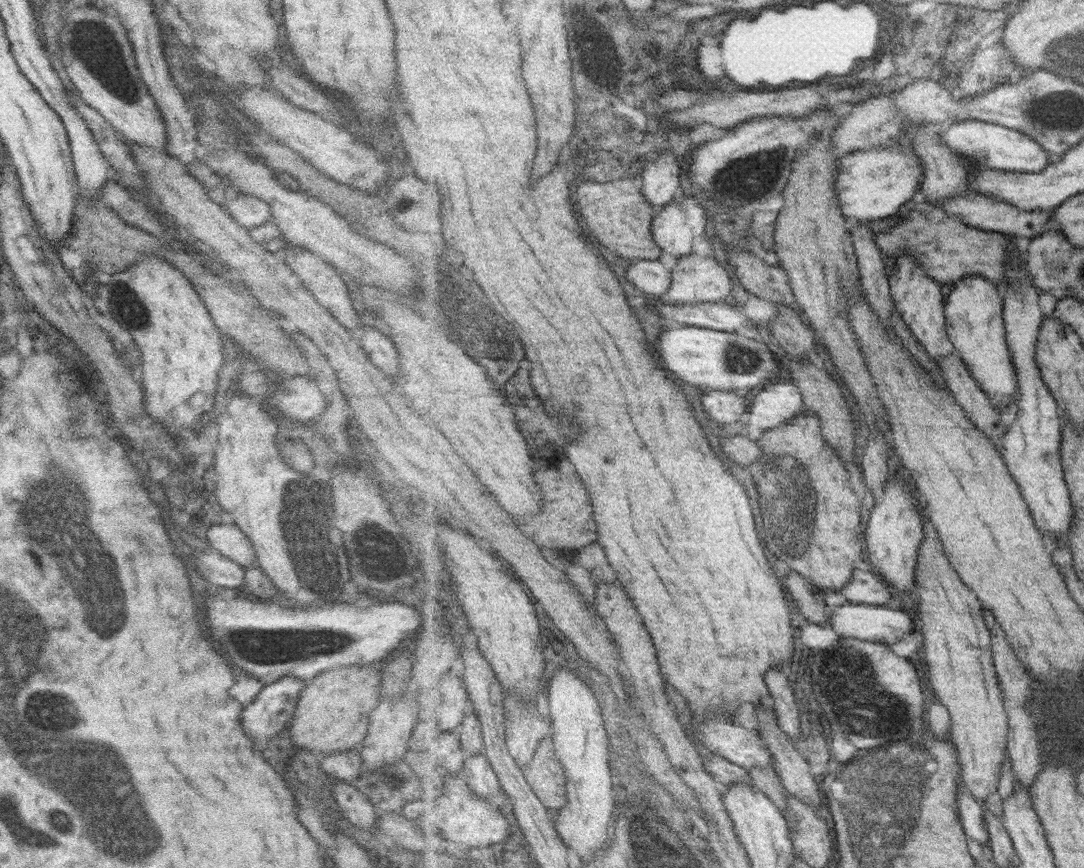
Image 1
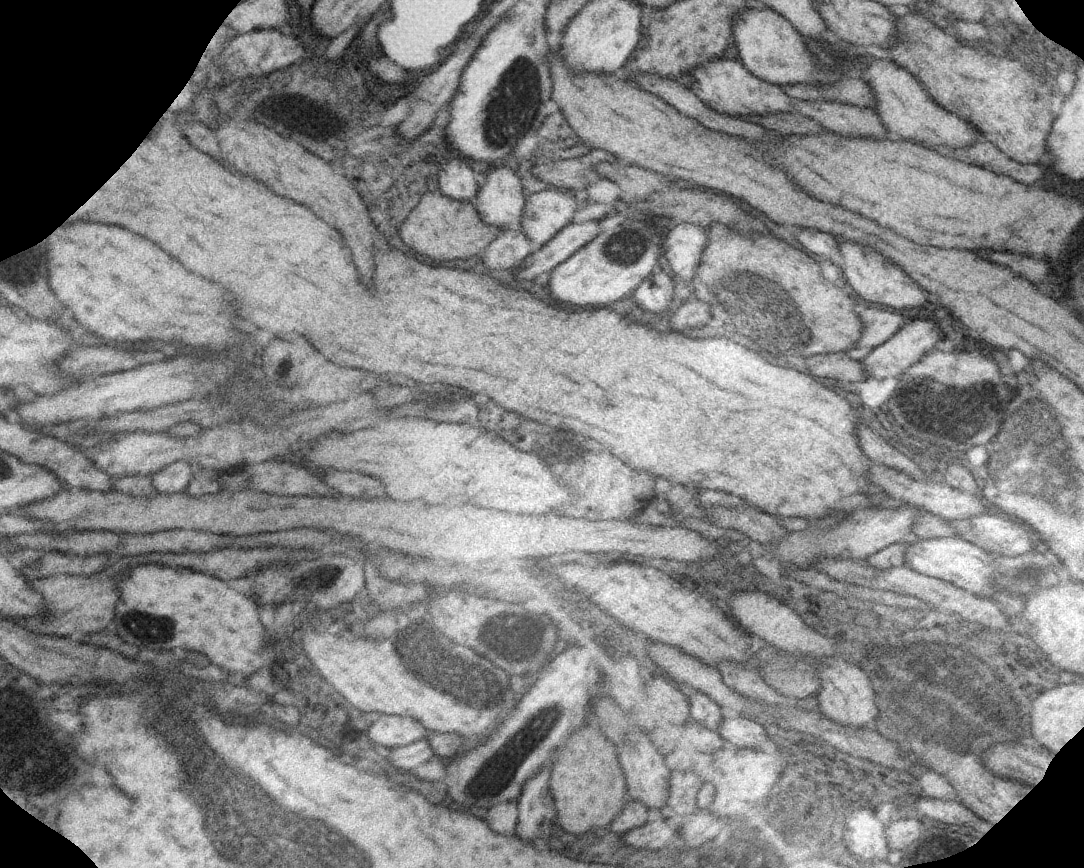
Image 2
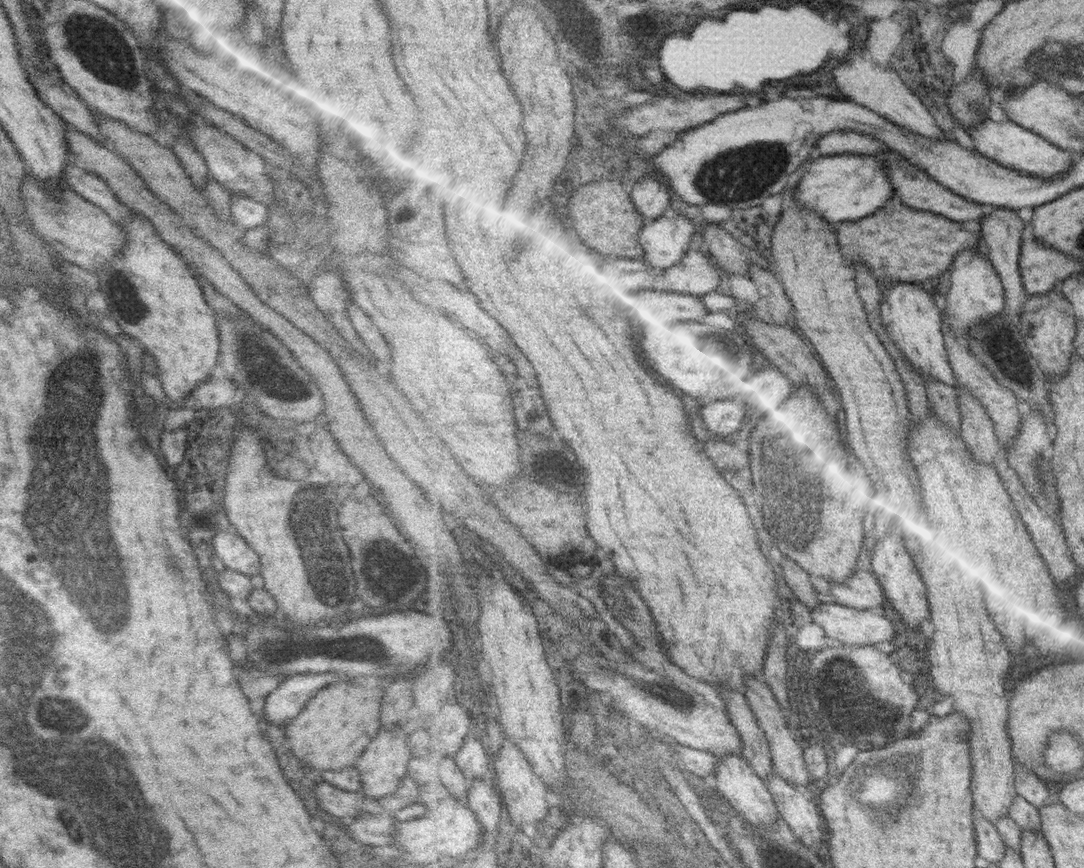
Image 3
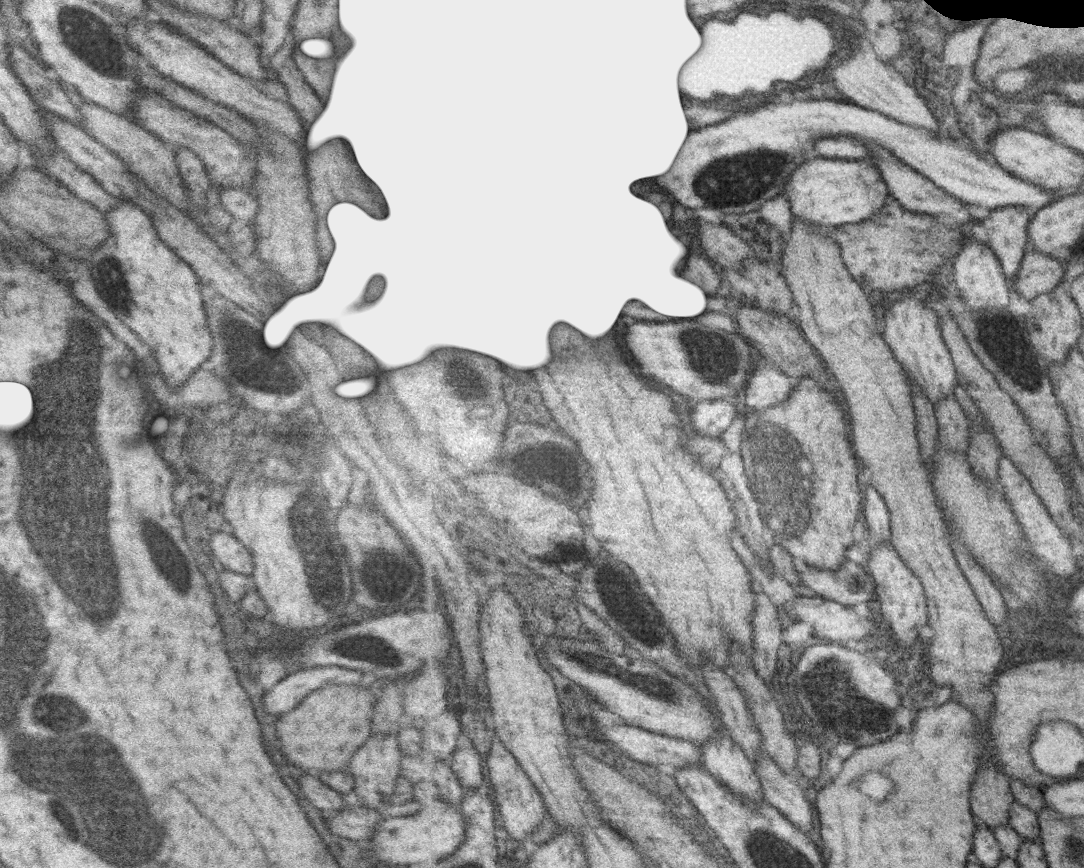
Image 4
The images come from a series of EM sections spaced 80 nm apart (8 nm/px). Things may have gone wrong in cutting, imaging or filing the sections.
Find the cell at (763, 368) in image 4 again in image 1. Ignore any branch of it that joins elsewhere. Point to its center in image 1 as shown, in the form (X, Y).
(776, 405)

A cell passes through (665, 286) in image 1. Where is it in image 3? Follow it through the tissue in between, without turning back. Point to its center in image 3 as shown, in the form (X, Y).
(635, 274)

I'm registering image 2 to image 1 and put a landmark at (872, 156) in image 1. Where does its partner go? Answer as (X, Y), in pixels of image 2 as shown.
(588, 5)

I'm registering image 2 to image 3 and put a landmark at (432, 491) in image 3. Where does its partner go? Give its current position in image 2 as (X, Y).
(496, 552)

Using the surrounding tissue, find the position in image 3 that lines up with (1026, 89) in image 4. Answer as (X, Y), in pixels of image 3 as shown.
(1021, 85)

